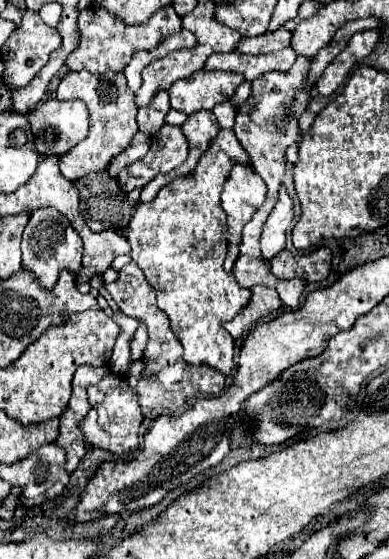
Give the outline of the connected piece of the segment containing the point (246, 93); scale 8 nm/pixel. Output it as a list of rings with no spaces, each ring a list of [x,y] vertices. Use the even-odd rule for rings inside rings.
[[[244,81],[242,85],[238,85],[238,89],[234,91],[234,95],[230,97],[230,105],[232,105],[234,109],[238,109],[238,107],[250,97],[250,87],[252,87],[250,81]]]

